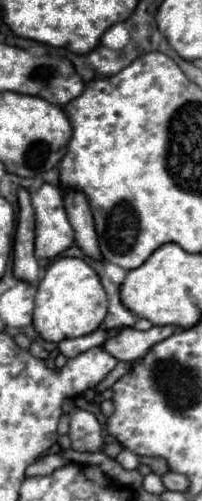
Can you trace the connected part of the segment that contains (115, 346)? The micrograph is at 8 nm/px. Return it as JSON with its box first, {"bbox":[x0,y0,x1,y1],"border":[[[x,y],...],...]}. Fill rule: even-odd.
{"bbox":[103,325,175,363],"border":[[[173,325],[151,327],[149,331],[137,331],[129,327],[129,329],[123,329],[119,335],[109,337],[103,343],[103,349],[119,361],[133,363],[133,361],[139,361],[139,357],[143,357],[143,353],[147,353],[151,345],[171,337],[173,333],[175,333]]]}

